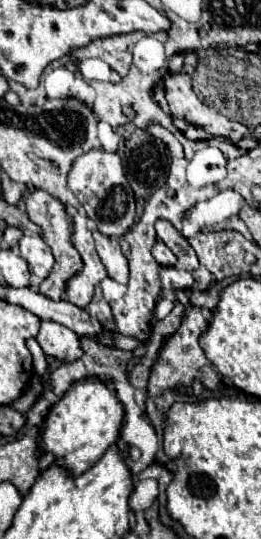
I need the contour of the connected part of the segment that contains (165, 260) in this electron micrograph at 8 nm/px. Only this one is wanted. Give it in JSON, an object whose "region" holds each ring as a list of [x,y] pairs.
{"region":[[[163,241],[155,243],[153,257],[161,267],[175,267],[177,265],[177,257],[171,253],[171,249],[167,249],[167,245],[163,245]]]}

